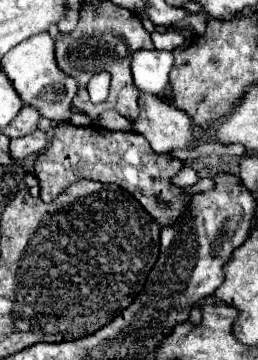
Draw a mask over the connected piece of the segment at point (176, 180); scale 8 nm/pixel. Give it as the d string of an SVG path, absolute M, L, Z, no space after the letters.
M184 166L184 168L182 168L182 170L172 178L172 184L178 186L178 188L186 188L186 186L196 184L196 180L198 180L198 174L196 174L192 168Z

